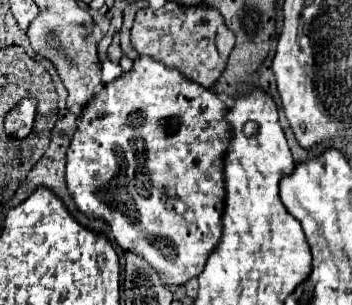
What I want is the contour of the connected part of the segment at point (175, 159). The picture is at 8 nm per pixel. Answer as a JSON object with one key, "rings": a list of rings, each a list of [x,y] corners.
{"rings":[[[140,56],[130,72],[108,82],[86,106],[68,148],[66,184],[76,206],[90,218],[104,218],[120,248],[140,254],[168,286],[198,276],[222,234],[224,154],[230,140],[224,114],[226,104],[214,92]]]}

